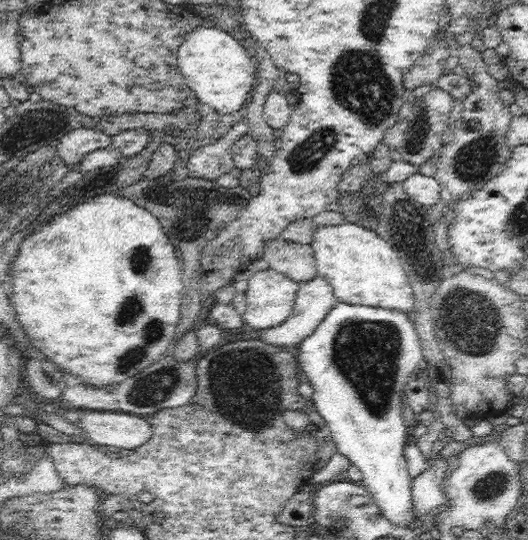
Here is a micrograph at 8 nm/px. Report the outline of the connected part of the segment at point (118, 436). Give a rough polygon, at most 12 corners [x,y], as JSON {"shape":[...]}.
{"shape":[[78,411],[93,445],[131,450],[151,438],[144,416]]}

